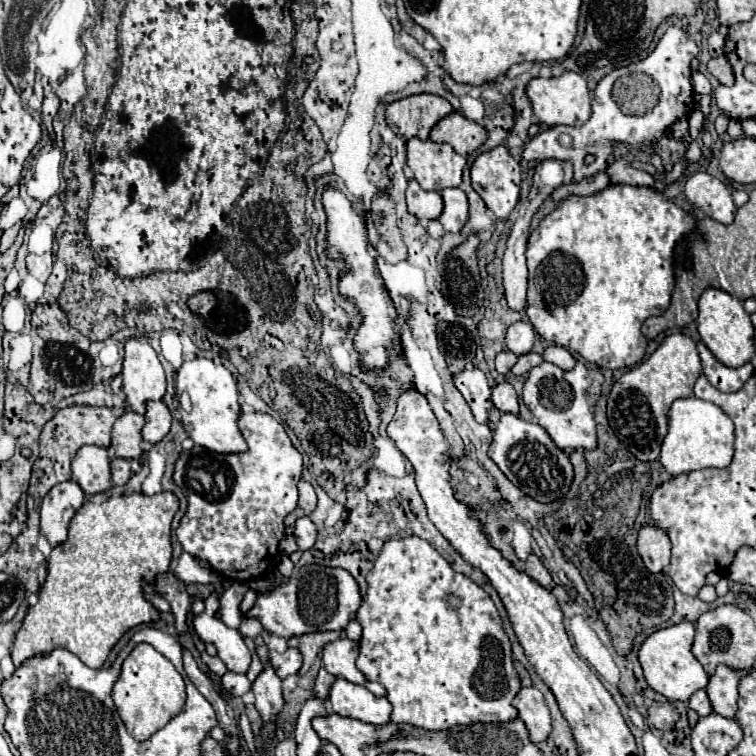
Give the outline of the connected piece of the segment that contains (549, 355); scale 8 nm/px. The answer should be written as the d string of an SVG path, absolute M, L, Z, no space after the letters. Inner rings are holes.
M548 346L542 356L544 356L546 362L556 364L556 366L562 368L562 370L570 370L570 368L574 368L574 364L576 364L574 356L572 356L566 348L562 348L562 346Z

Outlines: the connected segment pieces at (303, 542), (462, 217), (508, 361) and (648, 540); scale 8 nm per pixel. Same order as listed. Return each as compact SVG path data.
M304 516L304 518L298 518L296 520L294 536L296 536L296 542L298 542L300 552L304 552L304 550L310 550L314 546L316 536L318 536L318 530L316 530L314 522L308 516Z
M444 188L442 192L444 212L438 218L446 232L458 232L468 220L468 200L460 188Z
M500 352L500 354L496 356L496 370L498 370L500 374L508 374L510 368L514 366L514 362L516 362L516 356L514 356L512 352Z
M648 524L638 534L638 554L648 572L662 572L670 564L670 540L664 530Z

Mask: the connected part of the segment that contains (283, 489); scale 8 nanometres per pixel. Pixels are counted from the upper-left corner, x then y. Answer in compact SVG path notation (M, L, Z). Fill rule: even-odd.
M242 414L238 426L248 444L248 452L244 454L216 454L202 446L194 446L190 452L180 454L174 470L174 482L184 490L184 494L188 494L188 510L176 530L176 536L184 552L208 562L222 578L250 582L268 574L280 554L278 544L284 538L284 518L298 504L296 486L302 478L302 456L292 446L286 428L270 414Z

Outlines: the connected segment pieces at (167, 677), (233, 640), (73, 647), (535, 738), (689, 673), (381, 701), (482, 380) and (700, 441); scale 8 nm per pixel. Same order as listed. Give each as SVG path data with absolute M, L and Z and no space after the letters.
M138 644L122 664L120 680L112 688L112 700L126 724L126 730L136 740L146 740L182 710L186 688L182 676L167 658L156 657L156 650L150 644Z
M210 594L204 602L204 610L194 618L194 630L206 644L214 644L220 660L226 664L230 672L246 674L252 662L250 650L244 644L238 630L228 628L220 618L220 604L216 594Z
M160 492L154 496L146 494L124 494L112 496L104 502L84 502L84 506L72 516L68 526L66 544L58 546L50 554L48 576L40 588L38 604L32 606L16 634L12 662L20 666L24 660L36 654L50 654L54 648L66 648L76 654L86 666L102 668L112 652L114 644L134 626L160 620L156 606L144 598L144 584L148 582L154 590L154 576L170 572L172 546L170 546L170 524L178 512L178 498L172 492Z
M534 686L522 688L514 698L512 706L518 710L518 718L526 724L532 744L538 744L548 738L552 724L550 724L548 706L544 704L540 690L536 690Z
M680 622L668 628L662 628L658 632L654 632L652 636L648 636L644 640L644 644L640 646L638 652L638 660L642 664L644 670L644 678L650 684L652 690L660 692L662 696L666 696L670 702L688 702L690 696L700 690L706 688L708 684L708 674L704 672L702 664L696 660L696 656L692 654L692 644L694 644L694 624L692 622Z
M338 678L332 684L330 692L332 710L340 716L370 722L370 724L388 724L392 706L386 696L374 696L364 686L352 684L344 678Z
M468 366L466 370L462 370L460 374L454 376L454 386L460 390L464 400L468 402L476 422L480 422L480 424L488 422L488 412L492 408L492 400L490 400L490 386L488 386L484 372L480 368Z
M688 396L672 404L670 428L662 442L660 452L660 462L672 476L702 468L726 468L732 462L732 454L734 454L734 424L716 404L710 404L696 396Z

